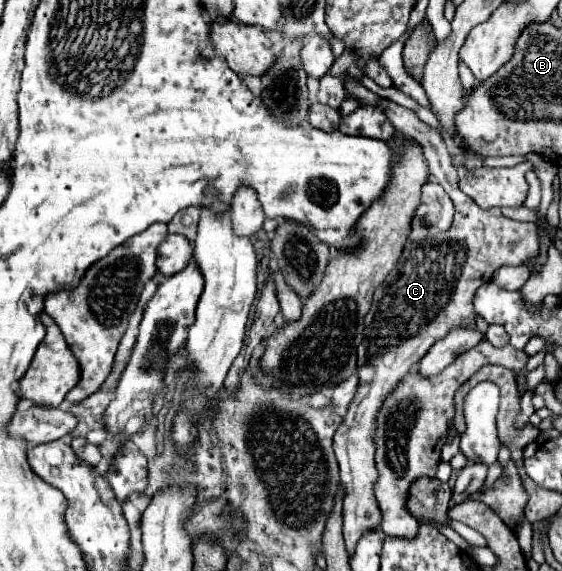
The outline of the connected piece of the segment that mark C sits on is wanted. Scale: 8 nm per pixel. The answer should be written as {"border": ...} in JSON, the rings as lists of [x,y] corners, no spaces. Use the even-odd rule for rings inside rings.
{"border":[[[350,82],[350,94],[358,96],[366,104],[380,104],[390,116],[394,128],[414,138],[424,148],[424,158],[428,162],[430,174],[438,180],[438,184],[446,190],[456,206],[454,222],[448,232],[440,232],[436,236],[428,236],[424,240],[414,240],[404,246],[404,252],[398,260],[398,266],[386,276],[386,280],[374,292],[374,302],[370,312],[364,318],[364,338],[358,346],[358,392],[356,400],[352,400],[342,426],[334,436],[334,452],[340,464],[340,480],[344,488],[342,502],[342,526],[344,526],[344,542],[348,554],[356,548],[360,536],[380,524],[380,510],[376,504],[376,496],[372,492],[376,482],[376,466],[374,466],[374,424],[376,412],[384,402],[384,396],[396,388],[400,376],[412,370],[428,348],[440,340],[448,328],[476,326],[474,312],[474,294],[476,290],[492,280],[494,270],[500,266],[520,266],[538,256],[538,226],[526,222],[514,222],[502,216],[500,208],[482,210],[474,200],[464,196],[458,188],[458,172],[452,168],[450,154],[446,150],[446,142],[436,132],[436,128],[424,124],[416,112],[398,106],[392,100],[380,98],[374,92],[366,90],[358,82]]]}

